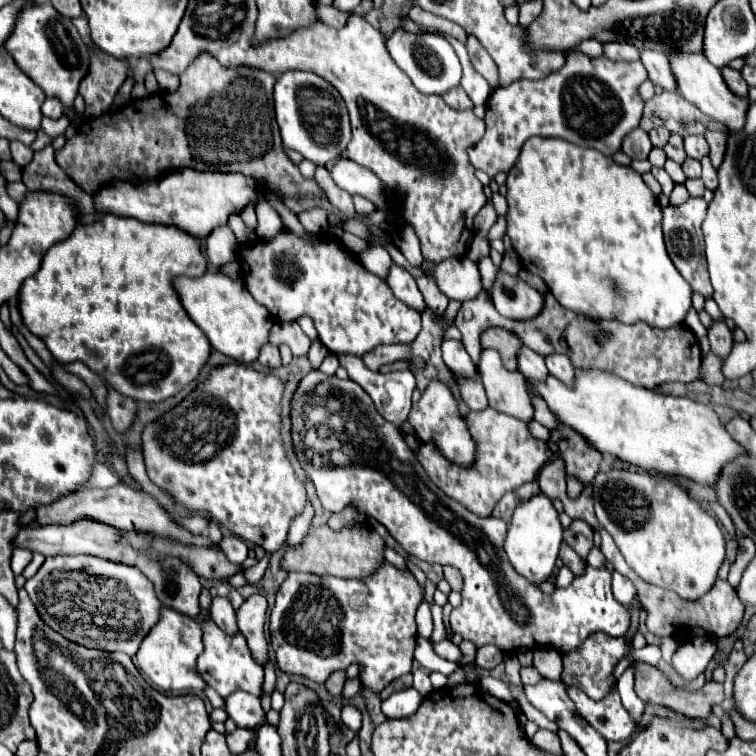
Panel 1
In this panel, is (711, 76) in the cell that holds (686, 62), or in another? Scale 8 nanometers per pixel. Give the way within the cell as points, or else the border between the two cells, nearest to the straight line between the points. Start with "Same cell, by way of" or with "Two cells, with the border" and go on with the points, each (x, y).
Same cell, by way of (702, 78)

